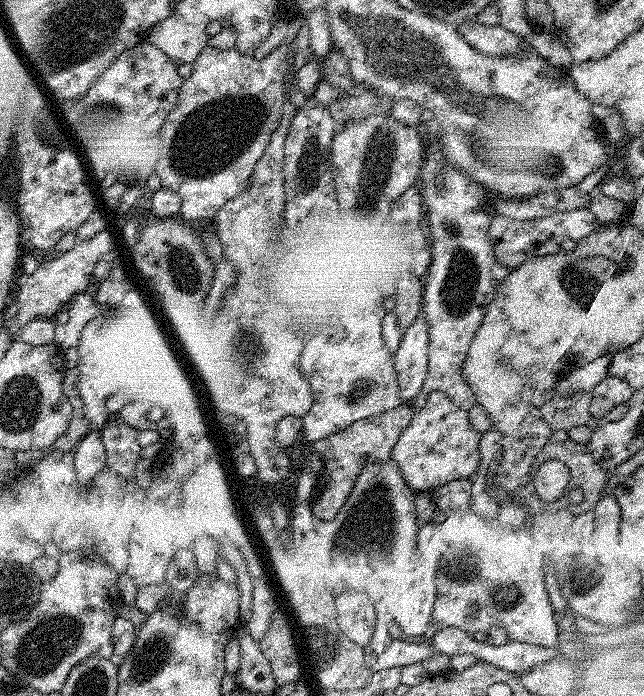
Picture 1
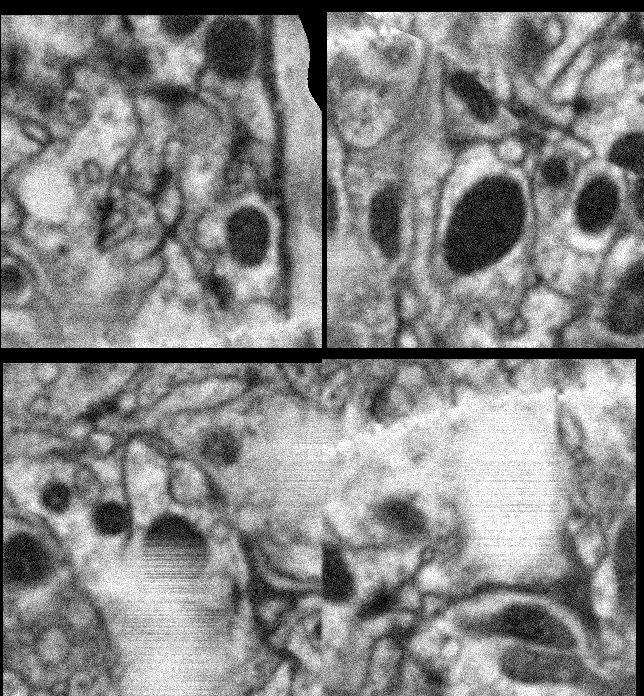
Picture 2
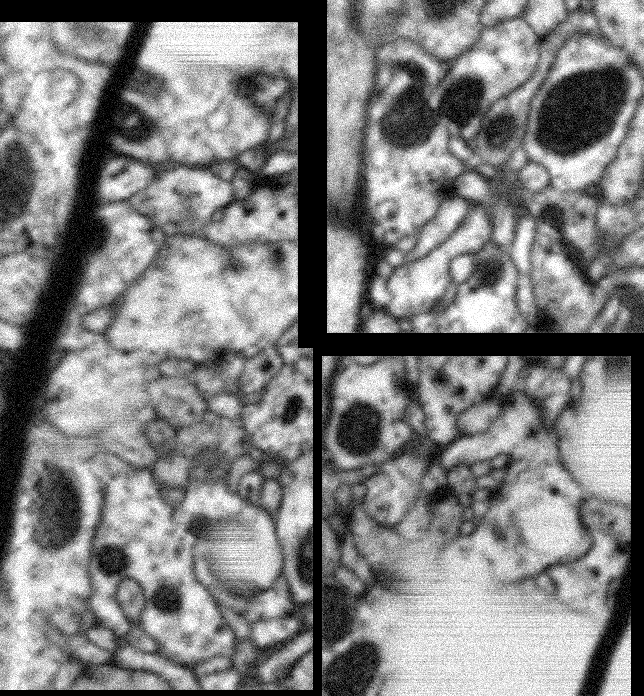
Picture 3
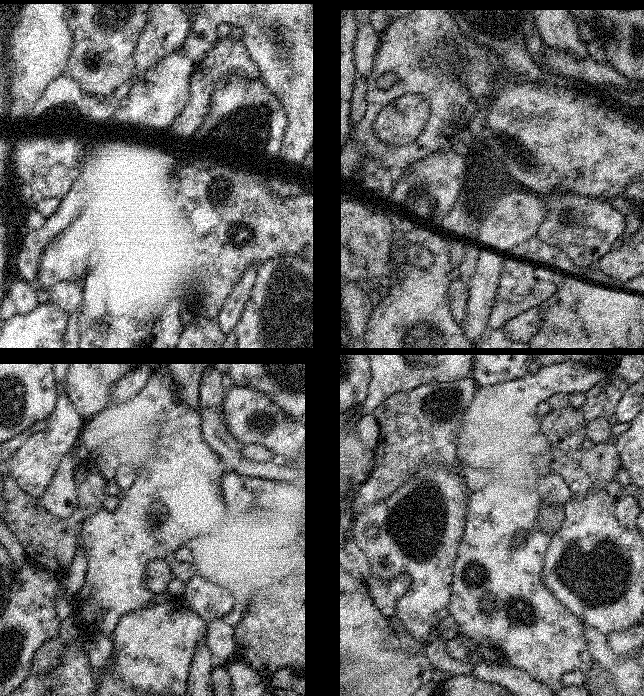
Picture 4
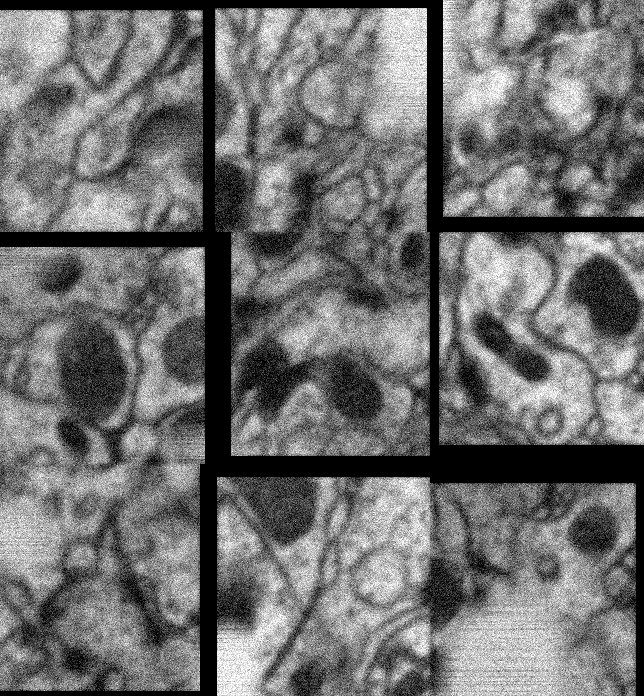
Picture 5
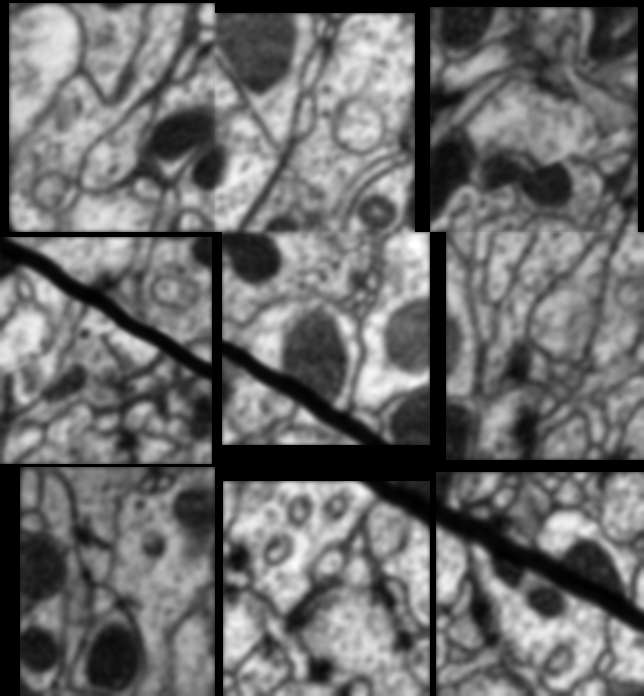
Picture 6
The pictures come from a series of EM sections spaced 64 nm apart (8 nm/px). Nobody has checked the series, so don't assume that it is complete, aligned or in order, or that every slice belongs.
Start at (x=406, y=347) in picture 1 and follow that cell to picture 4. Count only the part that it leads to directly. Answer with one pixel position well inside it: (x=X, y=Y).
(x=483, y=289)

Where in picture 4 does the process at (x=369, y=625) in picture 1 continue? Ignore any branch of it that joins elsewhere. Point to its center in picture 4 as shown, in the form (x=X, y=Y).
(x=384, y=595)

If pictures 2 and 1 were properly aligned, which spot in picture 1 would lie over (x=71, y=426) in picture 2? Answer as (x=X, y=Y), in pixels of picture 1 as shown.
(x=472, y=666)

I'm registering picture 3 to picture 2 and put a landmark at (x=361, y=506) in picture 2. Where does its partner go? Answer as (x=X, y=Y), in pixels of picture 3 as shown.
(x=273, y=282)

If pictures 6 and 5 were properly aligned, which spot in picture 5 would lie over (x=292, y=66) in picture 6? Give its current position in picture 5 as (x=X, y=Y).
(x=315, y=520)

